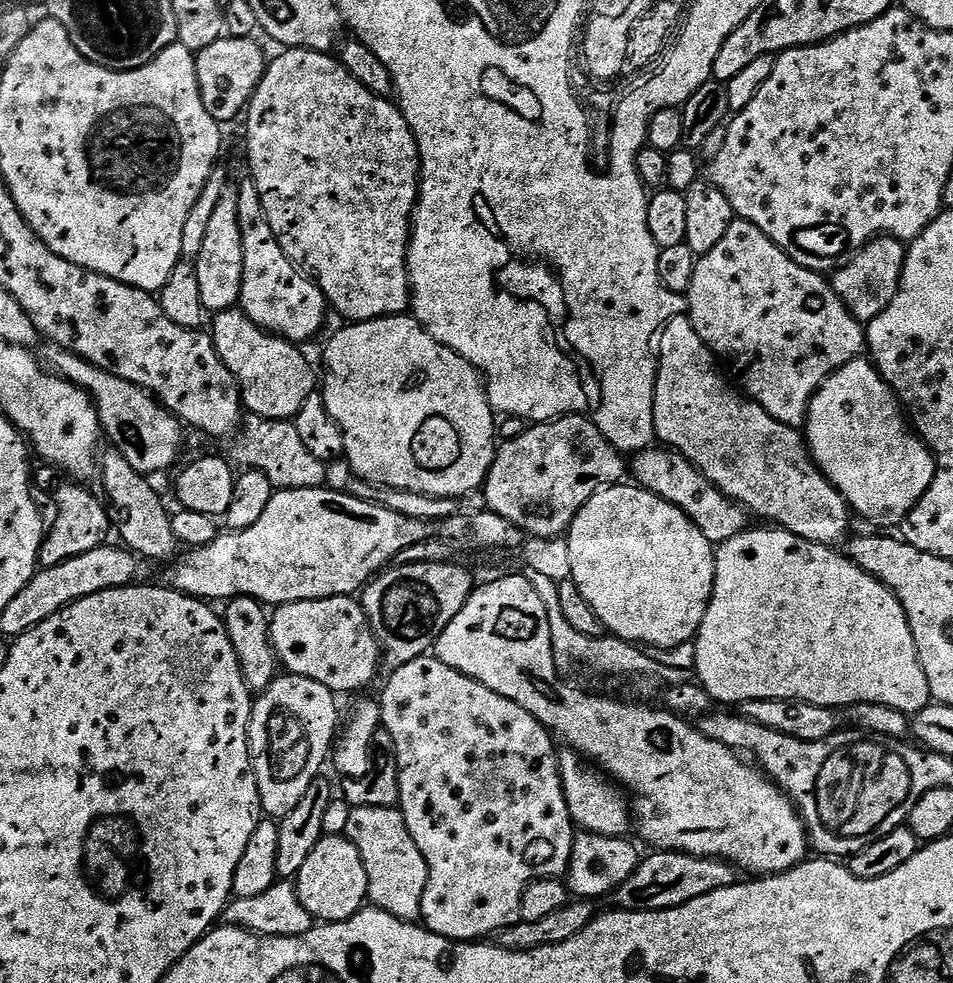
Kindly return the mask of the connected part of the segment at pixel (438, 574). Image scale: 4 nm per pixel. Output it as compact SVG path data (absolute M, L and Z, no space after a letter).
M420 561L412 565L398 565L381 571L363 589L364 613L382 649L385 665L397 668L414 658L429 655L435 649L438 638L454 614L466 606L472 597L472 576L460 564L446 561Z

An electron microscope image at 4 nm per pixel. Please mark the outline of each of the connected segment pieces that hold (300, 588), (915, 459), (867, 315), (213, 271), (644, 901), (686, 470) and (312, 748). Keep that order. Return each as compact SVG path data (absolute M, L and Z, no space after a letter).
M326 486L323 488L311 488L310 490L276 490L273 491L270 502L266 506L266 511L262 513L262 518L258 518L258 522L254 522L254 526L250 526L241 532L229 531L227 533L228 536L224 536L224 534L217 535L216 540L210 542L207 548L193 548L185 551L183 553L183 556L185 555L184 560L177 559L175 561L175 564L177 563L176 569L172 572L170 584L176 591L185 592L187 596L195 596L196 599L205 602L216 602L212 600L227 602L235 600L237 596L250 596L265 606L279 606L302 602L303 600L334 598L335 596L355 597L377 573L387 569L393 563L395 556L401 554L402 550L433 539L437 535L436 528L437 525L433 521L406 518L406 514L394 514L394 510L386 510L386 506L371 504L365 500L354 498L350 494L338 494Z
M857 358L846 362L834 374L830 374L824 380L824 383L816 389L812 396L812 401L808 403L806 413L806 447L810 459L814 461L820 472L823 474L834 487L842 494L842 498L848 503L849 509L853 513L856 512L864 520L869 520L876 530L892 530L892 527L903 525L904 519L910 514L910 510L914 510L914 506L922 498L922 494L926 494L926 490L931 486L932 479L936 473L936 458L928 449L928 445L920 439L919 435L910 427L909 421L906 419L906 413L896 395L893 394L891 386L888 385L883 378L880 377L880 371L868 358Z
M878 236L875 240L869 240L866 247L831 273L830 283L834 294L838 294L846 310L850 310L856 320L867 322L878 318L878 314L882 314L882 310L886 310L894 300L904 269L905 251L905 245L893 236Z
M229 186L222 190L218 206L210 217L202 250L194 258L198 274L198 290L205 313L215 314L237 307L242 294L242 229L238 226L239 187Z
M656 850L653 856L645 855L639 866L616 888L615 907L625 912L657 912L668 908L677 908L702 894L714 890L729 888L737 883L738 872L726 860L717 860L715 856L691 856L685 852Z
M653 446L645 452L635 453L630 460L630 476L639 487L653 492L658 498L678 506L706 534L706 538L719 546L740 532L745 531L745 509L741 508L735 500L731 500L722 490L718 490L704 477L695 464L689 462L680 452L673 452L667 446Z
M291 674L277 675L272 681L271 686L265 692L259 693L255 697L252 705L252 717L248 723L248 753L252 756L252 769L256 775L256 785L258 786L258 794L260 795L260 807L263 815L268 818L283 818L288 816L298 802L302 801L302 796L306 794L306 790L310 787L310 782L314 782L316 776L321 775L323 764L329 759L330 753L334 748L334 741L338 736L338 720L336 724L336 700L337 693L330 691L326 686L322 686L322 682L314 682L314 678L302 678L301 676L293 676Z

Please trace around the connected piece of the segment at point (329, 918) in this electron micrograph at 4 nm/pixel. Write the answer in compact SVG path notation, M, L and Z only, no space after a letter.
M324 835L311 850L310 856L296 874L294 883L302 906L310 910L316 922L342 922L365 907L368 900L366 866L362 866L362 854L358 854L358 846L354 846L354 842L350 842L345 835Z

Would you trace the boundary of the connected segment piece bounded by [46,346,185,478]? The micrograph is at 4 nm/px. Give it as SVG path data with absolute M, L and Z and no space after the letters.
M55 346L49 347L47 350L49 351L48 360L46 359L47 367L63 380L70 381L74 387L79 388L91 400L100 419L100 431L106 437L107 443L109 440L112 443L109 445L115 451L120 452L122 458L126 458L126 462L130 462L130 466L134 466L134 470L138 470L143 476L152 478L155 477L155 472L166 471L179 458L180 447L184 444L185 429L182 427L181 421L177 420L163 404L153 399L144 389L134 386L98 366L94 366L78 354Z

